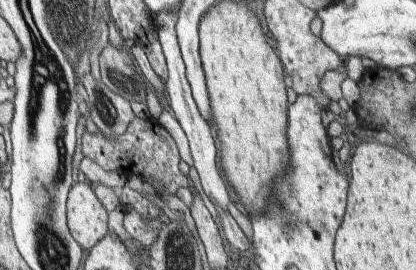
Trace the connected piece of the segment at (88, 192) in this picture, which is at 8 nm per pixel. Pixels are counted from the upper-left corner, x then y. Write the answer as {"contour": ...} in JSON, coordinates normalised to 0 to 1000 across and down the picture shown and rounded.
{"contour":[[[178,681],[161,730],[161,833],[197,922],[221,922],[262,856],[262,793],[224,707],[224,685]]]}

